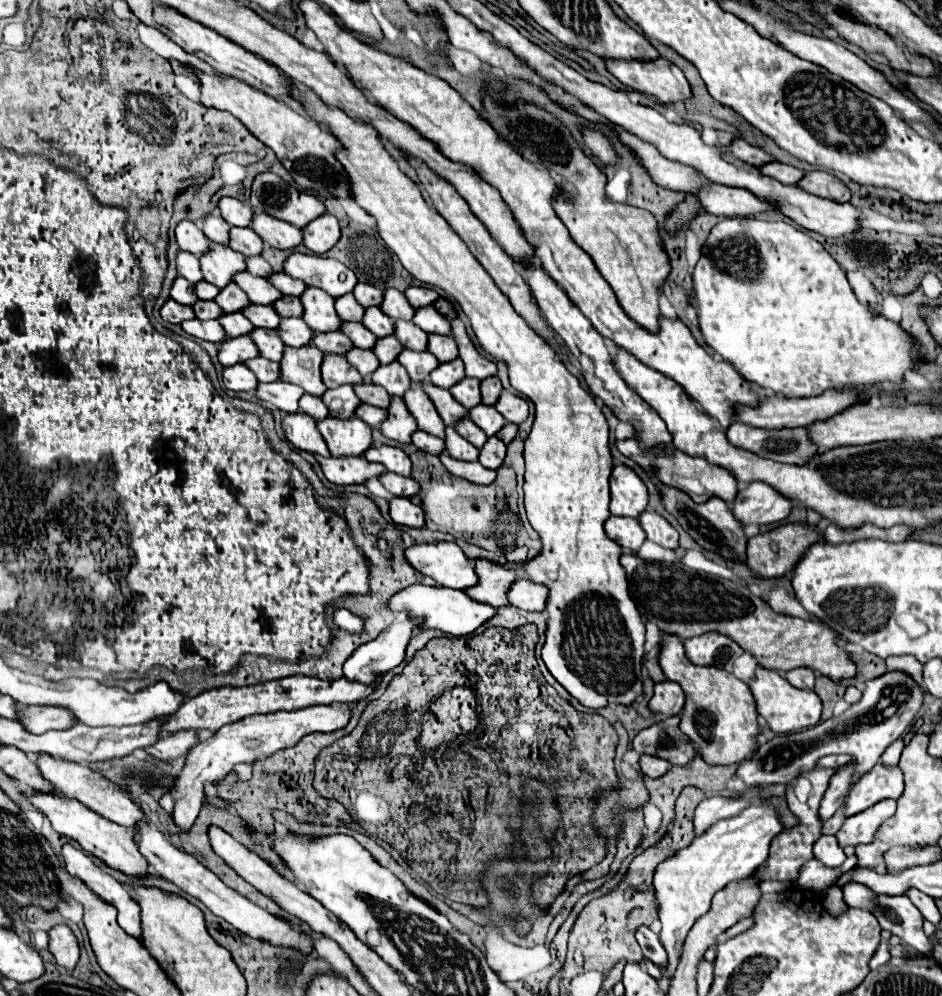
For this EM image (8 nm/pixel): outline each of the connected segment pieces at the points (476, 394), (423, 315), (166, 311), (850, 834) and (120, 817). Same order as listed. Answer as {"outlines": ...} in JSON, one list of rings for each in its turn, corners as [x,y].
{"outlines":[[[[464,378],[460,384],[454,384],[450,388],[450,394],[464,406],[464,408],[474,408],[480,404],[480,380]]],[[[434,306],[428,308],[416,308],[412,322],[422,328],[424,332],[436,332],[436,334],[450,334],[450,322],[436,312]]],[[[168,298],[168,300],[166,300],[166,304],[160,308],[160,316],[162,316],[162,320],[166,320],[166,322],[180,324],[182,320],[194,318],[194,312],[192,312],[192,308],[190,308],[190,306],[176,304],[176,300]]],[[[880,800],[880,804],[874,804],[872,808],[846,818],[846,822],[840,828],[840,832],[836,834],[836,838],[842,846],[870,844],[874,840],[874,834],[880,828],[880,824],[884,824],[884,820],[892,818],[894,812],[896,812],[896,800]]],[[[44,752],[36,754],[36,756],[38,756],[36,766],[40,768],[40,774],[44,776],[44,780],[54,784],[54,788],[60,790],[66,798],[76,798],[78,802],[82,802],[84,806],[88,806],[96,814],[100,814],[116,824],[122,824],[126,828],[134,828],[134,824],[142,818],[138,806],[116,784],[112,784],[108,778],[104,778],[100,772],[92,770],[90,766],[68,762],[68,760],[58,760],[58,758],[48,756]]]]}

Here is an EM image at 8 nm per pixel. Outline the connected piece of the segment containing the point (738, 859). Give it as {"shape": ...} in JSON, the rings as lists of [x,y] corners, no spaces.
{"shape":[[[752,804],[750,808],[746,808],[744,812],[740,812],[732,818],[718,820],[706,834],[696,838],[688,848],[682,848],[680,852],[674,852],[668,860],[660,862],[660,866],[654,872],[654,902],[656,902],[656,908],[658,908],[658,918],[662,922],[660,942],[668,952],[668,962],[662,968],[662,978],[672,980],[672,976],[676,972],[676,964],[680,962],[680,952],[682,952],[686,934],[690,932],[694,922],[708,912],[712,896],[720,888],[726,888],[726,884],[730,884],[732,880],[744,880],[744,876],[750,876],[760,864],[764,864],[764,860],[768,858],[768,848],[770,848],[772,839],[783,829],[784,825],[780,821],[775,808]]]}

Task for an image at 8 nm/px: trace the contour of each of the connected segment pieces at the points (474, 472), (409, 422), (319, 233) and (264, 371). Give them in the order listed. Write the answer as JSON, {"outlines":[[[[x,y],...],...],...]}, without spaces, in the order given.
{"outlines":[[[[442,452],[442,454],[440,454],[440,462],[442,462],[442,464],[446,466],[446,470],[452,472],[454,476],[466,478],[466,480],[470,480],[470,482],[474,482],[474,484],[490,484],[490,482],[496,478],[496,472],[484,468],[480,462],[450,460],[448,452]]],[[[392,396],[392,404],[388,406],[388,418],[382,422],[382,434],[398,442],[410,442],[410,434],[416,428],[416,420],[408,412],[404,400]]],[[[332,214],[318,216],[316,220],[312,220],[312,224],[306,224],[302,228],[302,238],[304,246],[314,254],[328,252],[340,238],[340,226],[336,216]]],[[[256,356],[252,360],[244,362],[260,382],[274,382],[280,376],[280,364],[272,362],[272,360],[264,360],[262,356]]]]}

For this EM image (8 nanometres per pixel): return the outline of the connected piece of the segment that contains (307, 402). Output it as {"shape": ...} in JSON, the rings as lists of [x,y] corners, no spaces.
{"shape":[[[304,394],[304,396],[300,398],[300,410],[306,412],[308,416],[316,418],[316,420],[322,420],[322,418],[326,418],[326,416],[330,414],[328,408],[324,406],[324,402],[322,402],[320,398],[312,396],[312,394]]]}

